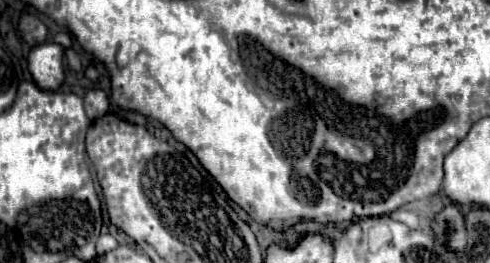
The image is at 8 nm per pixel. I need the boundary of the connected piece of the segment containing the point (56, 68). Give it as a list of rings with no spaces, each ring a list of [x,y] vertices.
[[[37,46],[29,54],[29,72],[43,90],[55,90],[63,82],[63,46]]]

